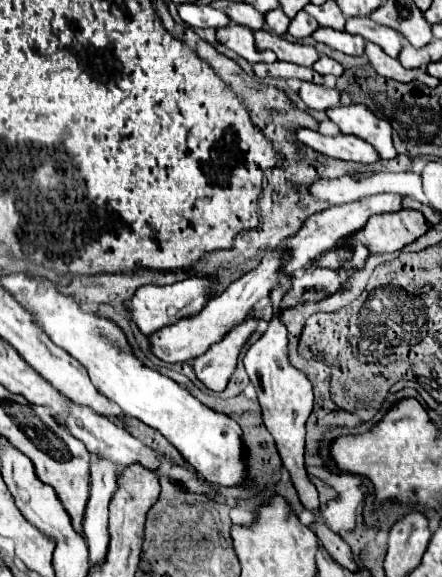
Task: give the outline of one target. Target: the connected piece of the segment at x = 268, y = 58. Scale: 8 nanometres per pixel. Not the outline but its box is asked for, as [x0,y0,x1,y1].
[217,24,275,64]

